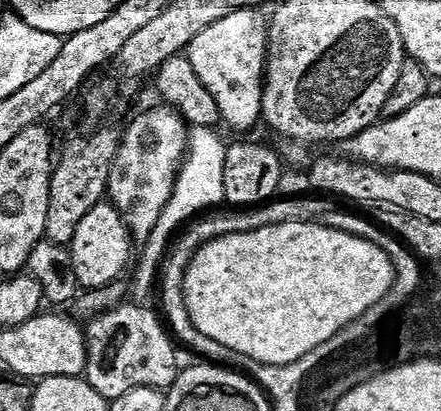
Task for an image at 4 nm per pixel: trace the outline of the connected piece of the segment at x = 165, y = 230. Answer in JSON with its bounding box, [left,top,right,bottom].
[127,127,228,308]

